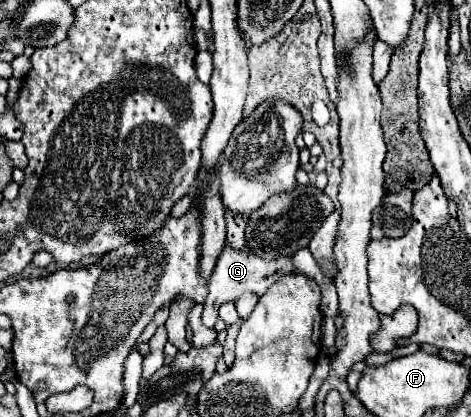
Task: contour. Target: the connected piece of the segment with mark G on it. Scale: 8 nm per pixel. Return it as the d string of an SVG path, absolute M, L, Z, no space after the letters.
M230 243L224 245L218 261L216 261L216 267L214 267L214 273L210 275L208 279L208 297L206 297L206 303L204 303L204 313L202 313L202 321L206 327L214 327L216 319L218 319L218 309L220 305L224 303L236 303L236 299L242 295L242 293L254 293L254 295L264 295L268 291L268 287L272 283L276 283L276 279L288 275L294 271L294 265L292 265L292 259L288 255L282 255L278 259L272 259L272 261L266 261L262 257L258 257L254 251L248 249L248 245L244 245L242 249L234 249Z

